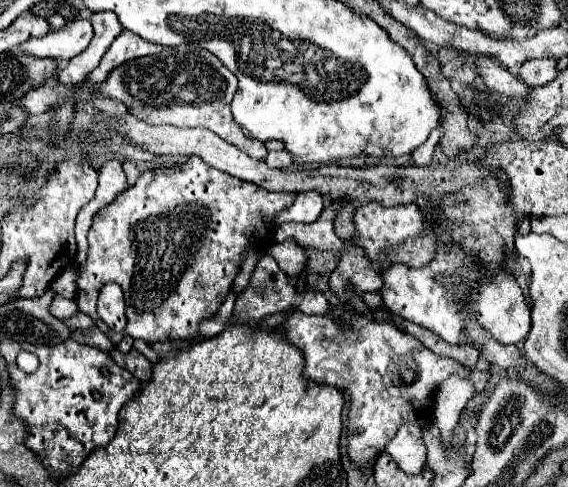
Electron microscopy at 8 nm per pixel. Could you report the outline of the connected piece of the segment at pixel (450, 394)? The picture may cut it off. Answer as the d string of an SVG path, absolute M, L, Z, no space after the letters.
M449 376L439 386L439 392L435 394L435 404L433 404L433 418L437 428L441 430L441 438L445 446L449 446L451 432L459 420L459 414L467 404L467 400L473 398L473 394L475 390L471 388L471 382L457 376Z

